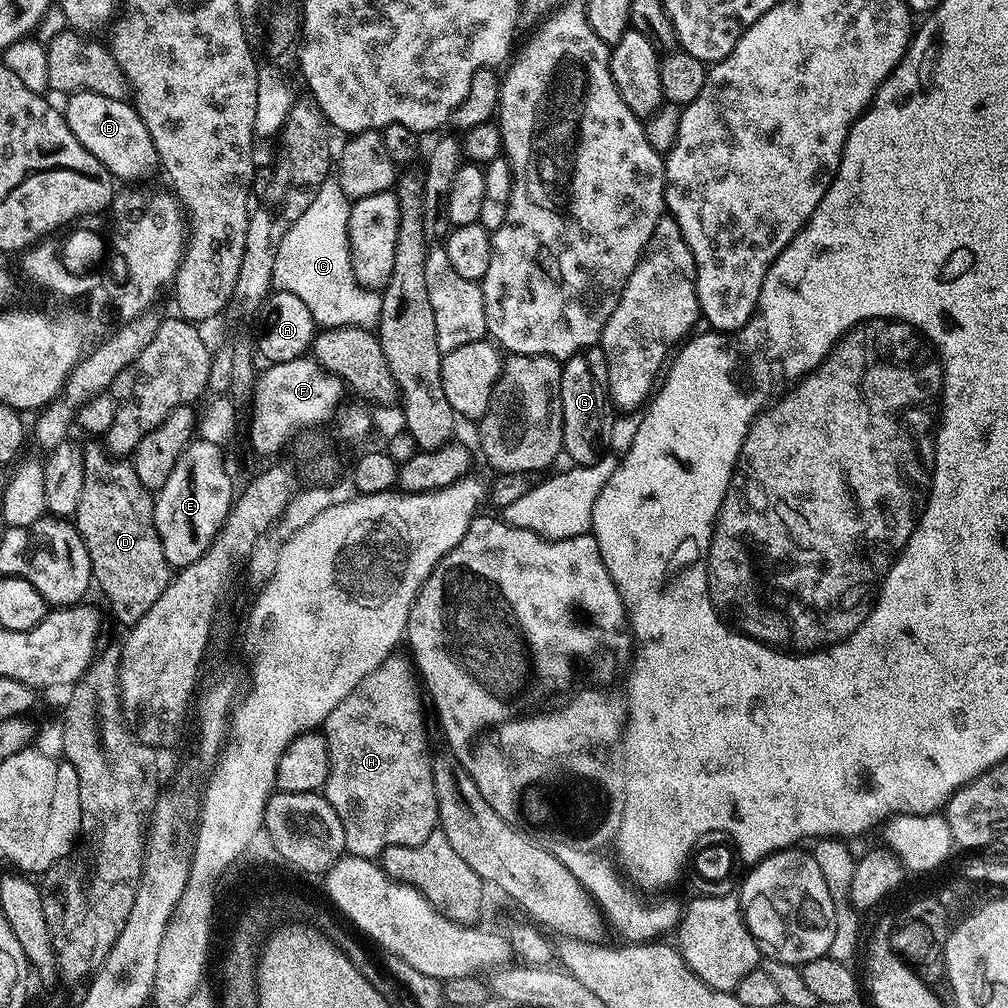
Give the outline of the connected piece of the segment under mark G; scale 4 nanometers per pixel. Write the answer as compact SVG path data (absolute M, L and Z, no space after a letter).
M597 346L583 348L574 353L569 360L562 364L562 418L564 419L564 447L563 451L573 465L583 466L595 464L601 456L609 451L608 443L612 440L612 412L614 405L612 395L608 389L608 371L606 370L606 354Z

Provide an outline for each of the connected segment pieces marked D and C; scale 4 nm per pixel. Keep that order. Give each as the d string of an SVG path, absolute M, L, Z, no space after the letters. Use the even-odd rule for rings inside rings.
M88 443L92 444L83 445L86 482L82 482L82 498L78 502L74 527L88 548L93 581L97 585L104 584L109 606L120 615L125 626L131 626L141 612L154 606L158 594L166 590L168 581L172 579L174 569L166 562L158 538L153 493L138 482L138 474L134 474L127 459L113 454L103 443ZM128 600L136 601L128 604Z
M329 178L322 182L318 194L314 194L314 202L302 213L302 218L286 230L286 238L282 238L282 246L278 246L278 259L274 262L273 285L279 291L295 294L302 298L306 310L316 319L321 329L325 328L366 328L375 329L380 323L382 295L375 288L361 284L356 277L352 265L350 234L350 210L352 200L344 193L339 179Z

